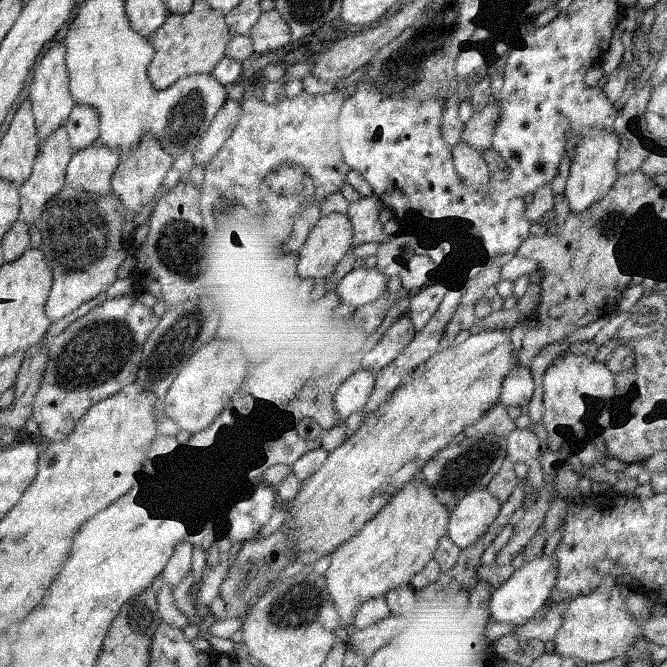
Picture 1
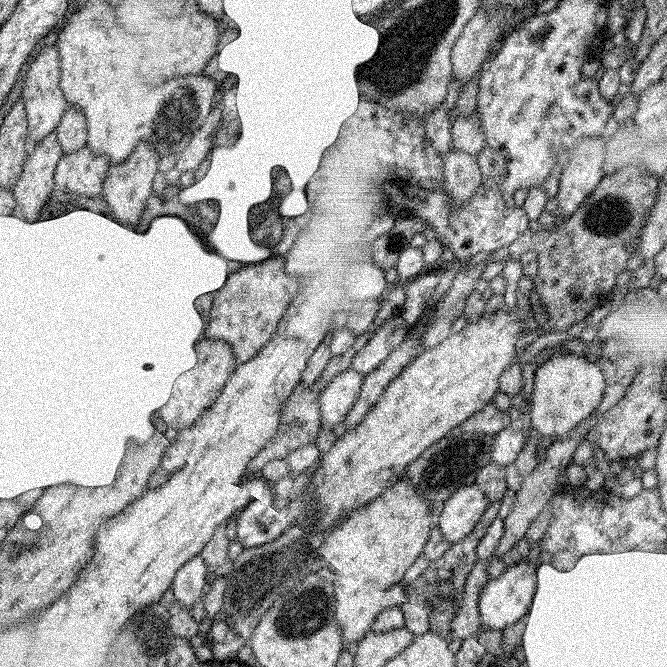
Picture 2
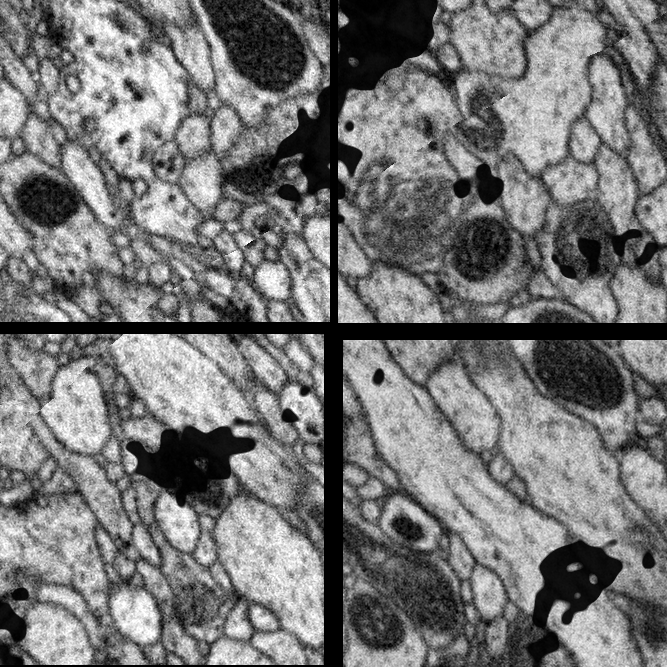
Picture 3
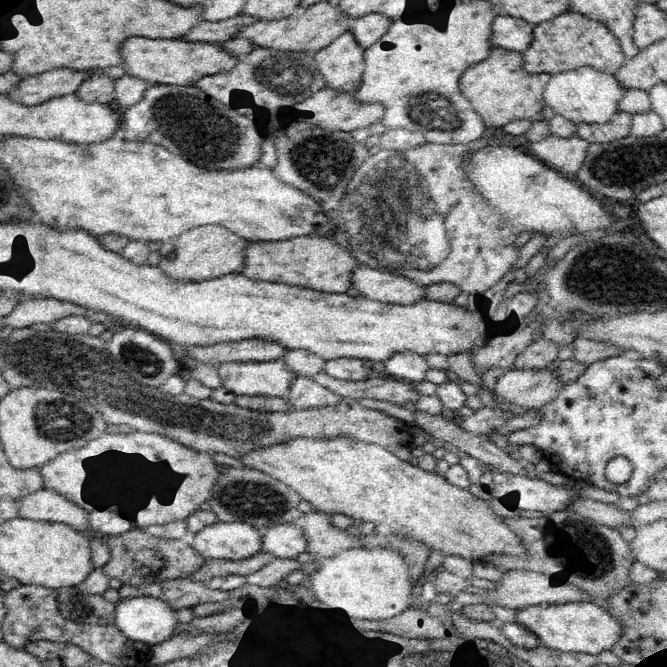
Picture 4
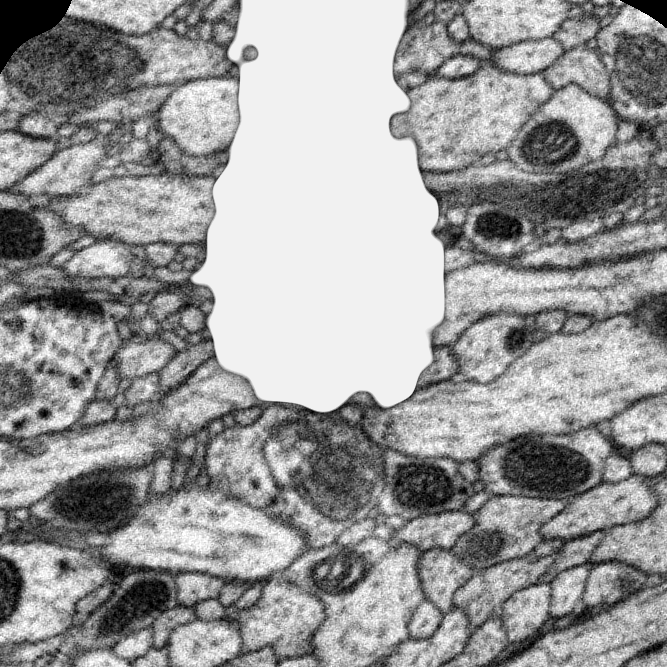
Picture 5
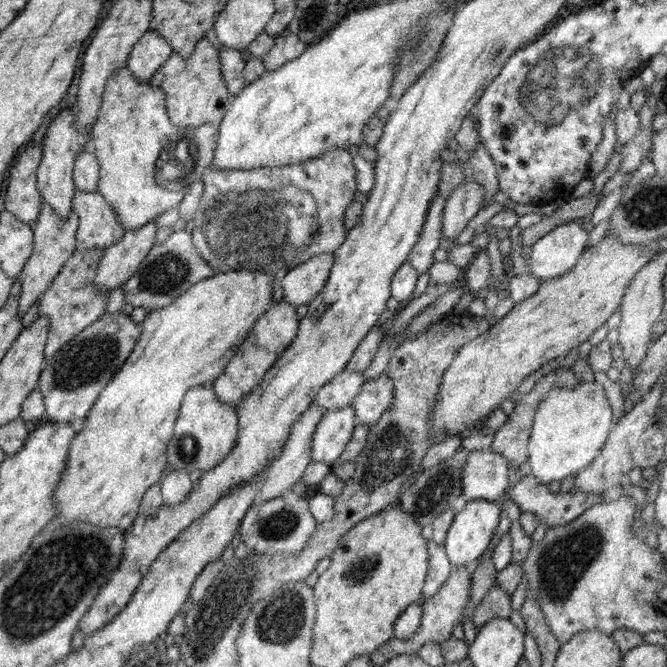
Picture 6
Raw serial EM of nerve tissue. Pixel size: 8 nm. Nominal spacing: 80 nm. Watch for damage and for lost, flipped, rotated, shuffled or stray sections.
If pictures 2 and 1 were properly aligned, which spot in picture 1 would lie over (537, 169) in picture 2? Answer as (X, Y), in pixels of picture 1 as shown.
(547, 175)

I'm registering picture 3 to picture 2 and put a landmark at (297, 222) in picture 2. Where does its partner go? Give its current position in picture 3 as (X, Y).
(355, 222)

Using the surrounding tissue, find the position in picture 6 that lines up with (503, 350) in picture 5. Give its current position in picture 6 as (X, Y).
(191, 427)

